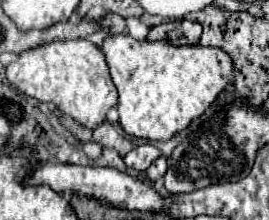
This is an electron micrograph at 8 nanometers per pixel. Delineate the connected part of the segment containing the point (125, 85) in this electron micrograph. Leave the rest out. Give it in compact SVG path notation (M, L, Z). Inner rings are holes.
M111 35L105 39L101 51L107 57L107 65L111 69L113 83L119 91L119 123L123 131L131 137L147 139L147 141L169 141L179 131L189 127L189 123L197 117L201 117L211 103L219 97L221 91L225 91L231 73L233 73L233 61L231 57L219 49L219 47L171 47L167 41L135 41L129 35Z

